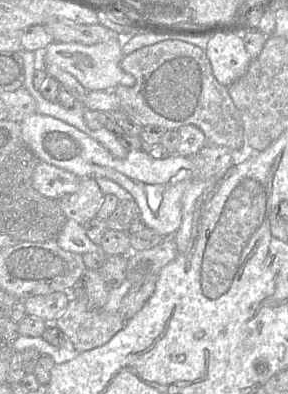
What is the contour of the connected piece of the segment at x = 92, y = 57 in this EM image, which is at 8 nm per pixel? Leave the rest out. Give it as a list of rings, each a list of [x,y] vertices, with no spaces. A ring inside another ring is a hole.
[[[111,39],[93,45],[53,42],[41,53],[41,66],[44,67],[44,64],[59,66],[72,74],[87,91],[110,91],[120,85],[132,87],[135,85],[134,76],[121,68],[121,60],[124,57],[123,39]]]

